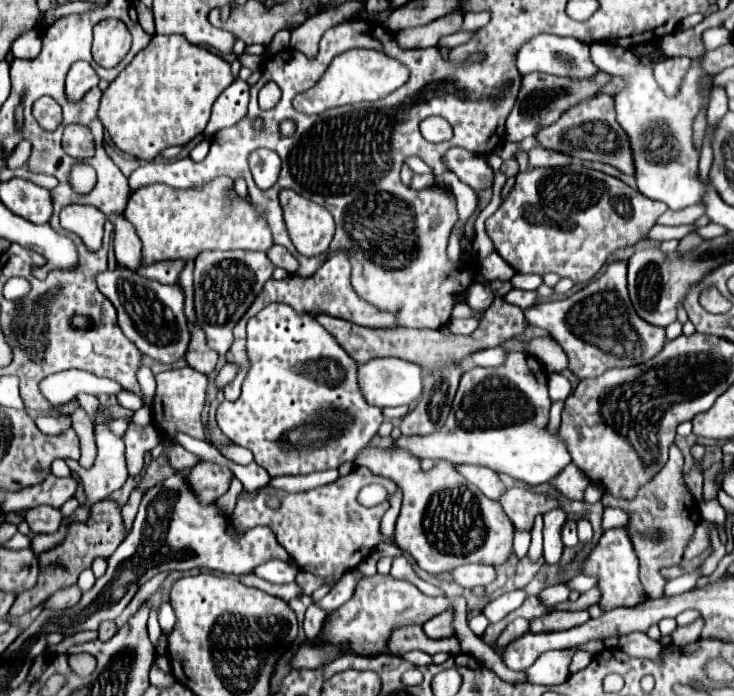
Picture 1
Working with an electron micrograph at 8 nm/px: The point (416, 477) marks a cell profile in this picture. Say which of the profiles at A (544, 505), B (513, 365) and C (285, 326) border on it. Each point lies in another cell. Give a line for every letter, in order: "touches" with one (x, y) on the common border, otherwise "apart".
A: touches (506, 515)
B: touches (407, 450)
C: touches (359, 451)

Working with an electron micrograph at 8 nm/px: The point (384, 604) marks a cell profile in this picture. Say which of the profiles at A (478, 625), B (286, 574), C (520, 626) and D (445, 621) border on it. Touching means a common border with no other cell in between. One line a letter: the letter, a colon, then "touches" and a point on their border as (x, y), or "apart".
A: touches (471, 629)
B: apart
C: touches (497, 651)
D: touches (440, 614)

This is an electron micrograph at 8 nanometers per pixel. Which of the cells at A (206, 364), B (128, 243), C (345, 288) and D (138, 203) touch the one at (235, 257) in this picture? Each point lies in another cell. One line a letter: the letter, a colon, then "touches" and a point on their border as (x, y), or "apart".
A: touches (206, 340)
B: apart
C: touches (244, 314)
D: touches (229, 250)

